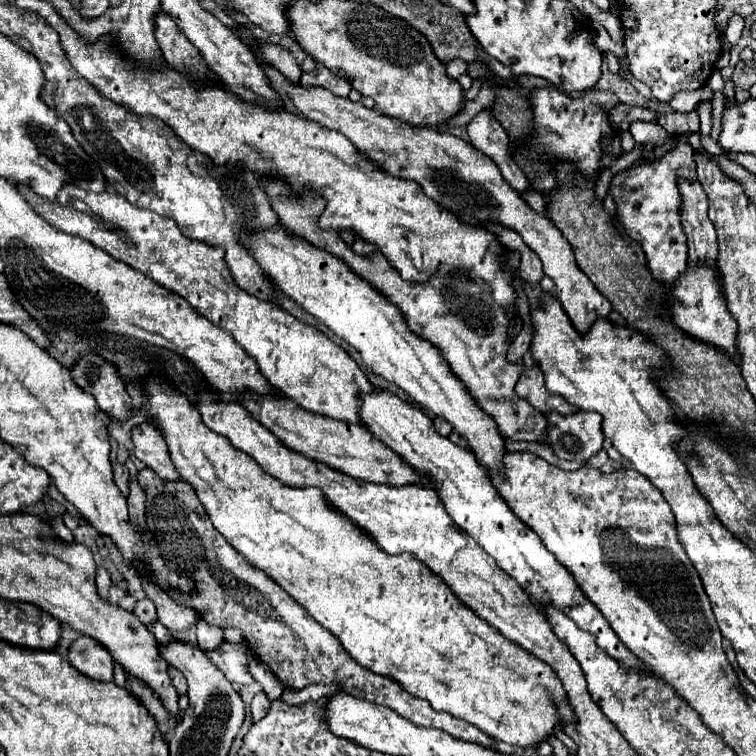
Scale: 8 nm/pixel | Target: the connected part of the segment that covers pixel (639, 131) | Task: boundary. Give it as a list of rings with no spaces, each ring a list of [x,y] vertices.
[[[635,121],[629,132],[636,143],[664,143],[668,139],[668,133],[657,122]]]

